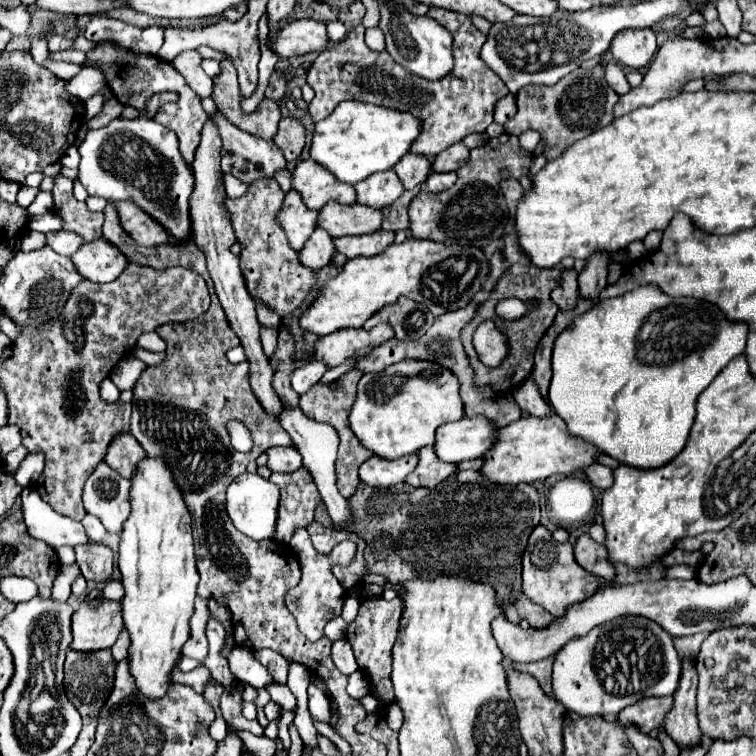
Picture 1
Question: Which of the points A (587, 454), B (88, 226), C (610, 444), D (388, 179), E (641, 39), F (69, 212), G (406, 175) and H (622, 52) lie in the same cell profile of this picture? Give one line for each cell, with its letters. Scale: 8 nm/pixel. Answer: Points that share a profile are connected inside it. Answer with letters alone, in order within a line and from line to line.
A
B F
C
D
E H
G

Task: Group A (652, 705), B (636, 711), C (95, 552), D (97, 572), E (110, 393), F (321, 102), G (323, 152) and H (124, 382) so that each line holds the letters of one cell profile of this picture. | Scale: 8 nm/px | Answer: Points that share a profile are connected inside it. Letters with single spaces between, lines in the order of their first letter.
A B
C D
E
F
G
H

